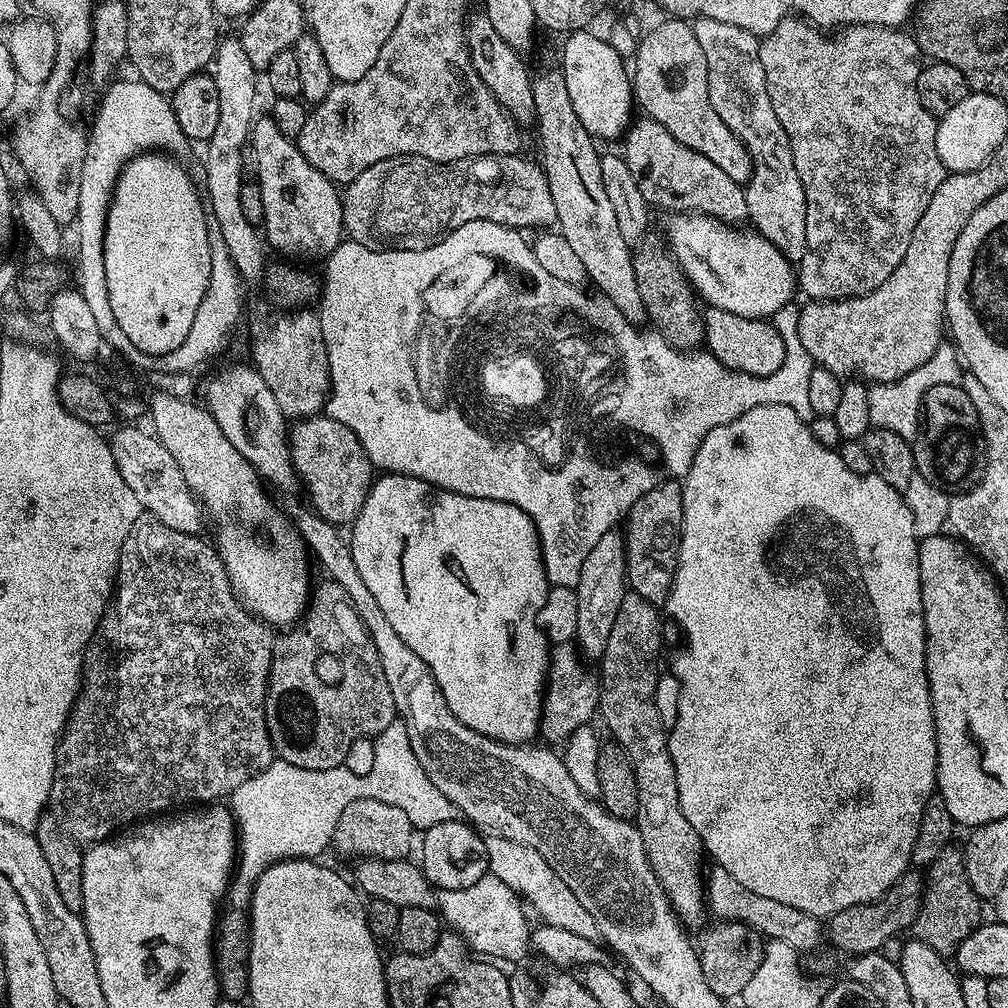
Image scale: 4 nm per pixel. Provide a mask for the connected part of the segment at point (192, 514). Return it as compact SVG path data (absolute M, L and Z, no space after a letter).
M124 424L120 427L122 428L109 437L111 453L118 472L125 479L126 486L136 495L141 509L158 518L170 529L197 535L201 531L202 522L204 523L204 512L186 485L178 462L151 431L144 431L136 424Z

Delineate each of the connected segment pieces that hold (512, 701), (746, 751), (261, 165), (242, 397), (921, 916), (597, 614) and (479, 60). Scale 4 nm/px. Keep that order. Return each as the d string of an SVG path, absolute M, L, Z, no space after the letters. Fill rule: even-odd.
M401 472L380 474L373 479L372 488L366 494L366 502L362 502L360 512L350 525L350 547L354 566L358 566L358 574L362 574L362 582L374 599L379 609L386 614L386 619L398 637L422 658L429 668L434 682L441 688L446 705L463 726L468 726L486 738L500 740L506 744L527 745L537 735L540 726L540 710L545 698L545 676L548 672L550 643L536 620L543 600L549 590L549 582L544 573L544 562L540 558L540 535L530 517L518 506L510 502L498 502L490 498L474 498L451 492L445 488L434 486L422 478L407 476Z
M767 404L767 405L766 405L766 406L754 406L754 410L746 410L746 414L742 414L742 415L741 415L741 416L739 416L739 417L738 417L738 418L734 418L734 422L726 422L726 423L725 423L725 424L723 424L723 425L722 425L722 426L714 426L714 430L710 430L710 431L709 431L709 432L708 432L708 433L707 433L707 434L705 434L705 436L704 436L704 437L703 437L703 438L702 438L702 442L701 442L701 443L700 443L700 444L698 444L698 445L696 445L696 453L695 453L695 454L694 454L694 458L693 458L693 459L692 459L692 464L691 464L691 465L690 465L690 466L689 466L689 468L688 468L688 472L687 472L687 473L686 473L686 475L684 475L684 476L683 476L683 477L682 477L682 487L681 487L681 490L680 490L680 493L681 493L681 494L682 494L682 514L683 514L683 515L684 515L684 521L683 521L683 522L682 522L682 530L681 530L681 531L680 531L680 549L679 549L679 550L678 550L678 558L677 558L677 559L676 559L676 573L675 573L675 574L674 574L674 578L673 578L673 579L672 579L672 589L671 589L671 590L670 590L670 591L668 591L668 598L667 598L667 601L666 601L666 609L667 609L667 608L668 608L668 612L669 612L669 614L670 614L670 615L672 615L672 620L673 620L673 622L674 622L674 623L676 623L676 624L677 624L677 626L678 626L678 627L680 627L680 628L684 628L684 636L685 636L685 638L686 638L686 639L688 639L688 656L687 656L687 654L686 654L686 653L684 653L684 652L680 652L680 653L678 653L678 654L677 654L677 656L676 656L676 657L674 657L674 658L673 658L673 660L672 660L672 668L673 668L673 670L674 670L674 672L675 672L675 674L676 674L676 680L677 680L677 682L678 682L678 683L680 683L680 696L679 696L679 692L678 692L678 695L677 695L677 696L676 696L676 697L675 697L675 700L674 700L674 719L673 719L673 721L672 721L672 723L671 723L671 725L670 725L670 731L669 731L669 732L668 732L668 753L669 753L669 754L670 754L670 758L671 758L671 759L672 759L672 761L673 761L673 762L674 762L674 774L675 774L675 775L676 775L676 785L677 785L677 786L678 786L678 802L679 802L679 803L680 803L680 805L681 805L681 806L682 806L682 814L686 814L686 822L690 822L690 826L694 826L694 830L695 830L695 831L696 831L696 833L697 833L697 834L698 834L698 838L699 838L699 839L700 839L700 843L701 843L701 845L702 845L702 848L703 848L703 851L704 851L704 852L705 852L705 853L707 853L707 855L708 855L708 852L709 852L709 854L710 854L710 855L712 855L712 856L713 856L713 858L714 858L714 859L712 859L712 860L713 860L713 861L714 861L714 864L715 864L715 865L716 865L716 866L718 866L718 867L721 867L721 868L722 868L722 869L724 869L724 870L726 870L726 872L727 872L727 873L729 873L729 874L730 874L730 875L731 875L731 877L733 877L733 878L734 878L734 879L735 879L735 881L737 881L737 882L742 882L742 885L743 885L743 886L746 886L746 888L747 888L747 889L749 889L749 890L752 890L752 891L754 891L754 892L755 892L755 893L757 893L757 894L762 894L762 898L774 898L774 902L783 902L783 903L784 903L784 905L786 905L786 906L794 906L794 910L802 910L802 911L803 911L803 912L805 912L805 913L806 913L806 914L810 914L810 915L811 915L811 916L815 916L815 917L817 917L817 918L827 918L827 917L829 917L829 916L833 916L833 915L834 915L834 914L838 914L838 913L839 913L839 912L841 912L841 911L842 911L842 910L850 910L850 906L858 906L858 905L859 905L859 904L868 904L868 903L870 903L870 901L872 901L872 900L877 900L877 899L878 899L878 898L882 898L882 894L886 894L886 890L890 890L890 886L894 886L894 882L898 882L898 878L902 878L902 877L903 877L903 876L904 876L904 875L905 875L905 874L906 874L906 873L907 873L907 872L908 872L908 871L909 871L909 868L910 868L910 865L911 865L911 864L912 864L912 851L913 851L913 850L914 850L914 842L915 842L915 841L916 841L916 839L917 839L917 838L918 838L918 826L919 826L919 825L920 825L920 823L921 823L921 822L922 822L922 814L923 814L923 813L924 813L924 811L925 811L925 810L926 810L926 806L927 806L927 805L928 805L928 801L929 801L929 800L931 800L931 799L933 799L933 796L934 796L934 793L935 793L935 792L936 792L936 759L937 759L937 758L938 758L938 750L937 750L937 749L936 749L936 727L935 727L935 726L934 726L934 714L933 714L933 713L932 713L932 699L931 699L931 698L930 698L930 690L929 690L929 689L928 689L928 679L927 679L927 678L926 678L926 654L925 654L925 652L926 652L926 632L925 632L925 630L924 630L924 611L923 611L923 610L922 610L922 590L921 590L921 589L920 589L920 575L919 575L919 574L918 574L918 550L919 550L919 549L920 549L920 540L919 540L919 539L918 539L918 537L917 537L917 534L916 534L916 532L915 532L915 527L914 527L914 518L913 518L913 517L912 517L912 516L911 516L911 510L909 510L909 509L908 509L908 506L907 506L907 502L906 502L906 501L905 501L905 500L904 500L904 497L903 497L903 495L902 495L902 492L901 492L901 491L900 491L900 490L898 490L898 489L895 489L895 488L894 488L894 486L890 486L890 485L887 485L887 484L886 484L886 482L884 482L884 481L883 481L883 480L882 480L882 478L880 478L880 477L879 477L879 476L877 476L877 475L875 475L875 474L869 474L869 475L867 475L867 476L863 476L863 475L862 475L862 474L856 474L856 473L855 473L855 472L854 472L854 471L852 471L852 470L850 470L850 469L848 469L848 468L847 468L847 466L846 466L846 465L845 465L845 463L843 463L843 462L842 462L842 458L841 458L841 457L840 457L840 454L839 454L839 451L837 451L837 449L836 449L836 448L827 448L827 447L826 447L826 446L824 446L824 445L822 445L822 444L820 444L820 442L818 442L818 440L817 440L817 438L814 438L814 436L812 436L812 434L811 434L811 430L810 430L810 428L809 428L809 421L807 421L807 420L804 420L804 419L802 419L802 418L801 418L801 417L800 417L800 415L799 415L799 414L798 414L798 413L796 413L796 412L795 412L795 410L793 410L793 409L792 409L792 408L791 408L791 407L790 407L790 406L778 406L778 405L777 405L777 404ZM820 660L848 660L848 664L828 664L828 668L824 668L824 664L820 664Z
M270 116L257 117L253 121L249 136L250 156L256 164L256 183L262 194L262 230L269 247L292 256L327 256L343 239L341 222L340 192L337 185L325 178L310 163L306 162L299 145L289 136L282 134Z
M232 364L217 376L209 378L204 388L203 407L207 408L214 422L222 426L222 434L226 434L230 446L234 446L234 450L238 450L238 454L252 464L261 481L288 492L292 487L297 487L298 477L292 469L292 459L288 453L286 418L282 410L278 410L278 402L274 402L270 386L262 382L262 374L258 374L255 367L245 364Z
M959 847L944 848L942 854L938 854L938 858L934 858L934 862L927 865L928 881L925 879L922 884L923 896L916 915L914 936L941 954L955 953L956 947L982 923L982 900L976 896L967 881L963 856L964 853Z
M613 530L598 540L597 545L590 550L585 561L582 562L578 586L574 591L577 605L574 642L579 653L585 659L590 658L592 662L596 662L604 656L607 639L610 638L611 627L614 626L615 615L618 614L622 598L628 592L625 574L625 548L621 533Z
M483 10L474 12L466 20L466 39L468 53L478 78L482 78L482 82L490 90L490 94L503 106L505 112L516 121L517 125L531 125L536 119L536 111L534 110L530 71L528 72L523 62L520 61L521 55L513 51L509 44L503 41L498 30L494 30L488 15Z

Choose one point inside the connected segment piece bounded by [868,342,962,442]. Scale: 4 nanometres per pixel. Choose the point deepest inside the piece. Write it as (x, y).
(895, 406)

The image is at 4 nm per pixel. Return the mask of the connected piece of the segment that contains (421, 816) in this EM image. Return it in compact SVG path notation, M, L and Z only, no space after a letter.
M403 723L386 726L386 730L375 737L375 742L374 766L365 776L350 774L343 766L330 770L302 770L276 758L266 770L251 776L232 792L230 811L236 821L238 855L226 900L232 903L229 905L233 909L251 909L254 886L270 865L283 860L319 857L319 852L331 845L338 818L342 818L342 810L346 810L350 802L374 798L398 806L416 830L457 819L454 803L430 782L418 764Z

